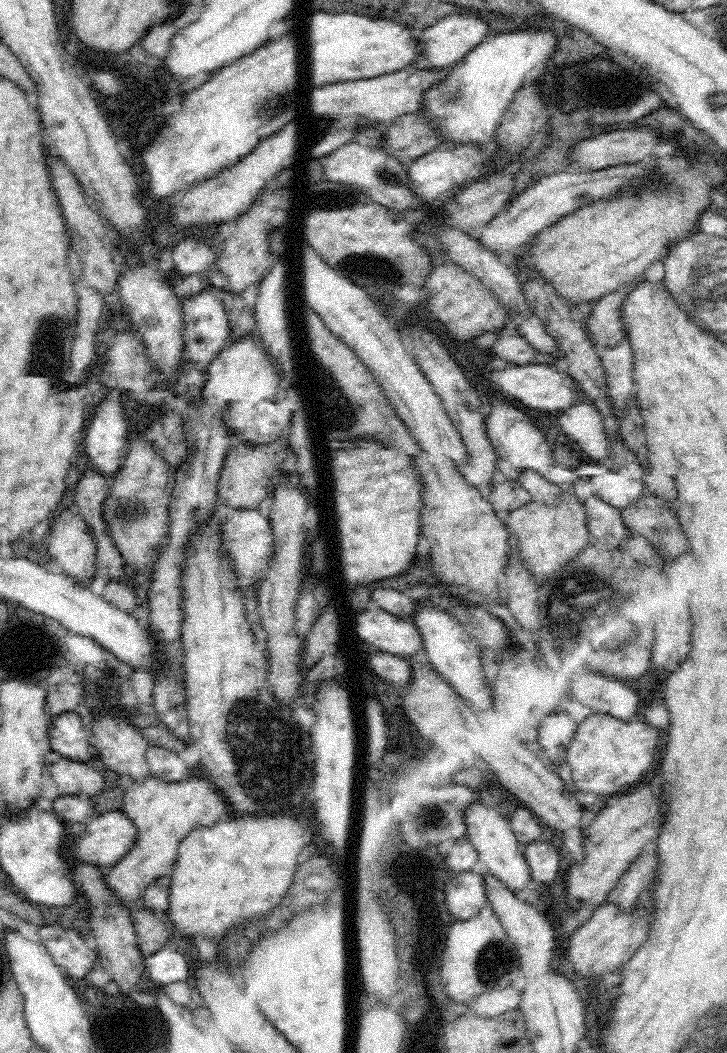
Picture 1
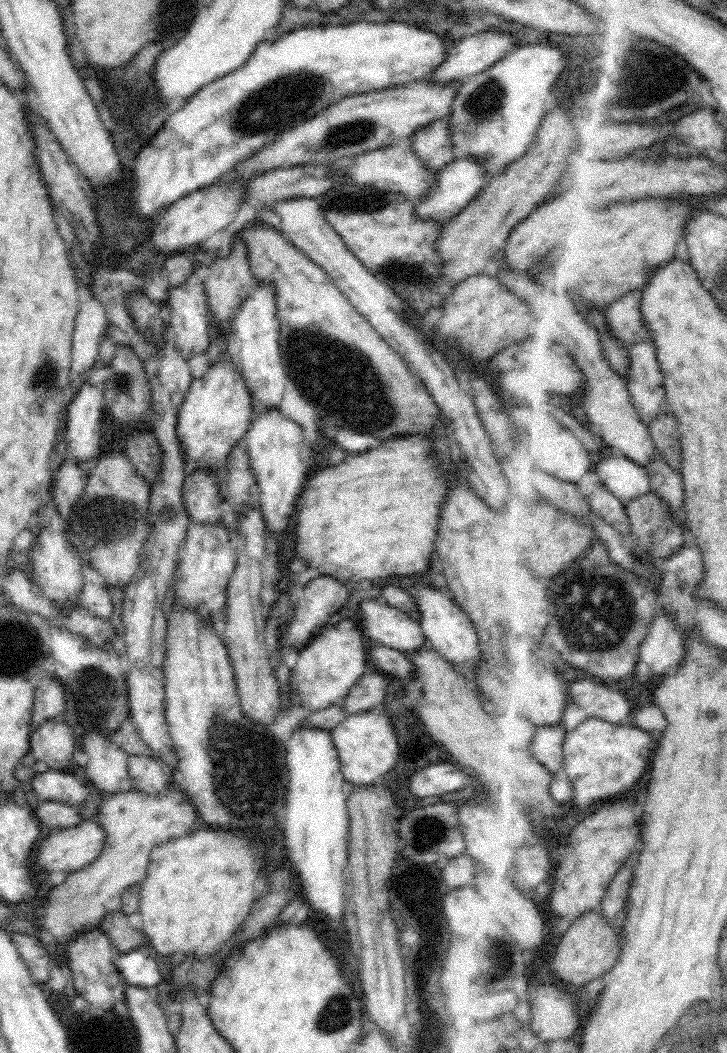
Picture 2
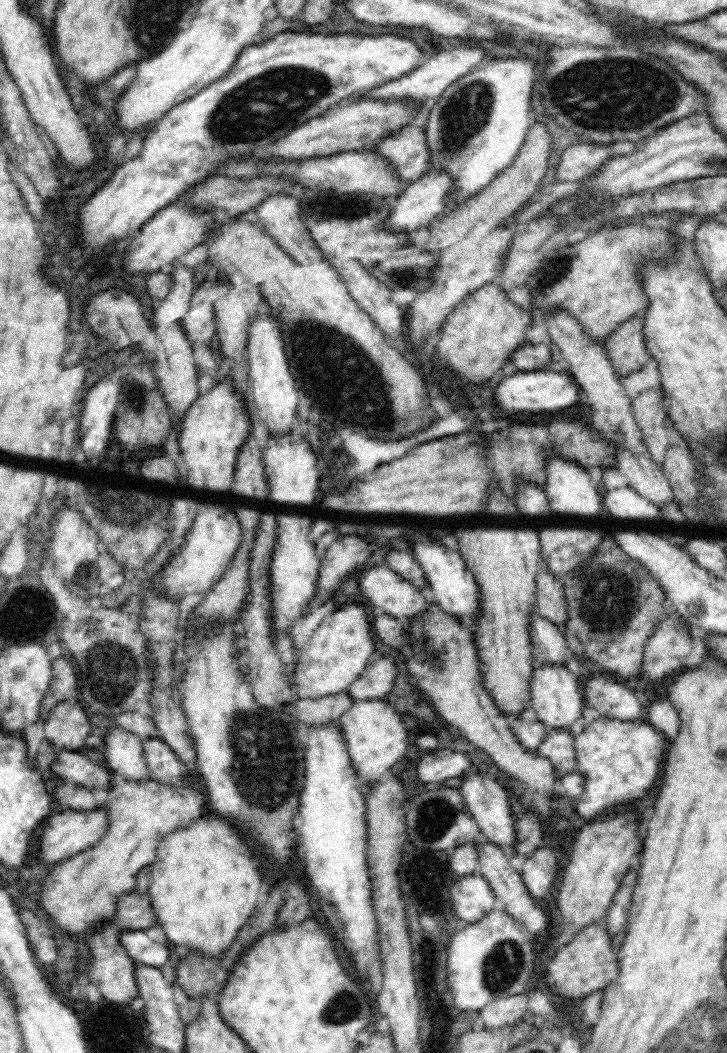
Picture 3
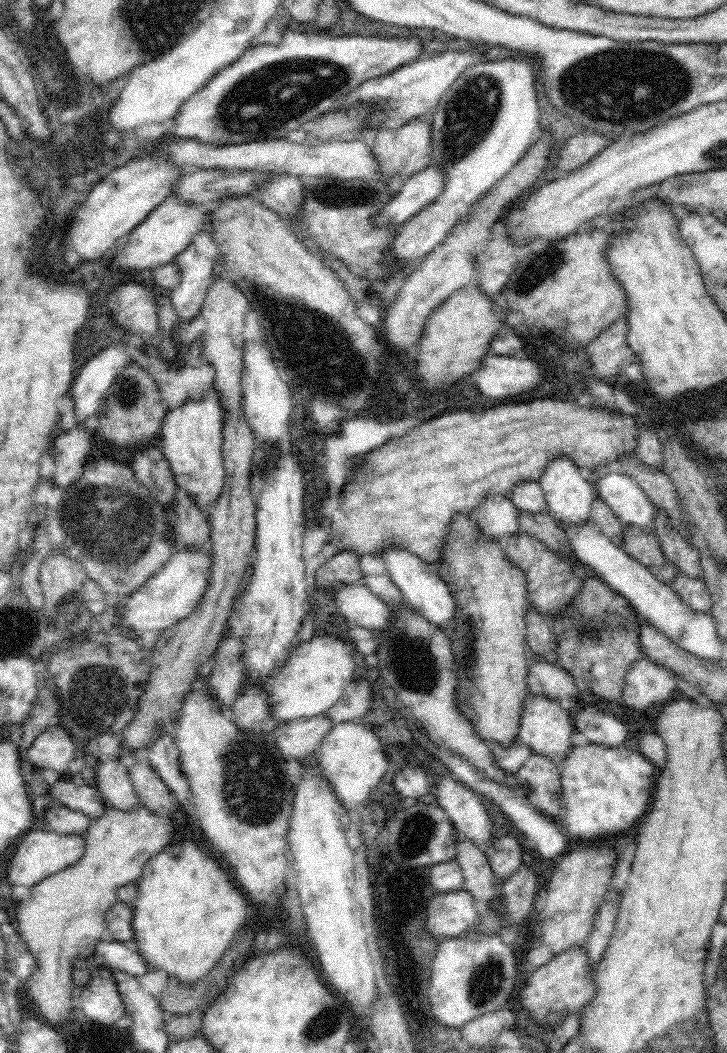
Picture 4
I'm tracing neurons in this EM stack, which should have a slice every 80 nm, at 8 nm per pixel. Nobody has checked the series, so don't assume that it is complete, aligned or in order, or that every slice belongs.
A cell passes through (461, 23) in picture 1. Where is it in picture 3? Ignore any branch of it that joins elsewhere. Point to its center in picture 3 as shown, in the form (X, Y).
(426, 85)

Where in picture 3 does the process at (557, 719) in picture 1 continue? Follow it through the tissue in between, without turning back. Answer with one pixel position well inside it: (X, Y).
(560, 747)

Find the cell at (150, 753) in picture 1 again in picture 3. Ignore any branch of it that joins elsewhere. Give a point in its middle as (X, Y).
(163, 766)

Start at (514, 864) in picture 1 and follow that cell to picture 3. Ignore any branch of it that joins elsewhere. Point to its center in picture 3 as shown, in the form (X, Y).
(488, 802)

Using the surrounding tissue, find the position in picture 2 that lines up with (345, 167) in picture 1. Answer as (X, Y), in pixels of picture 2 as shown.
(390, 169)

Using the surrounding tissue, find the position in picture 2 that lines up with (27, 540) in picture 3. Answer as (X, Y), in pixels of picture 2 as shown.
(11, 572)

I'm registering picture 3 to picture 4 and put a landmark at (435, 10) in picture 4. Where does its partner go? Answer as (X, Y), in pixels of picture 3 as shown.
(422, 19)

